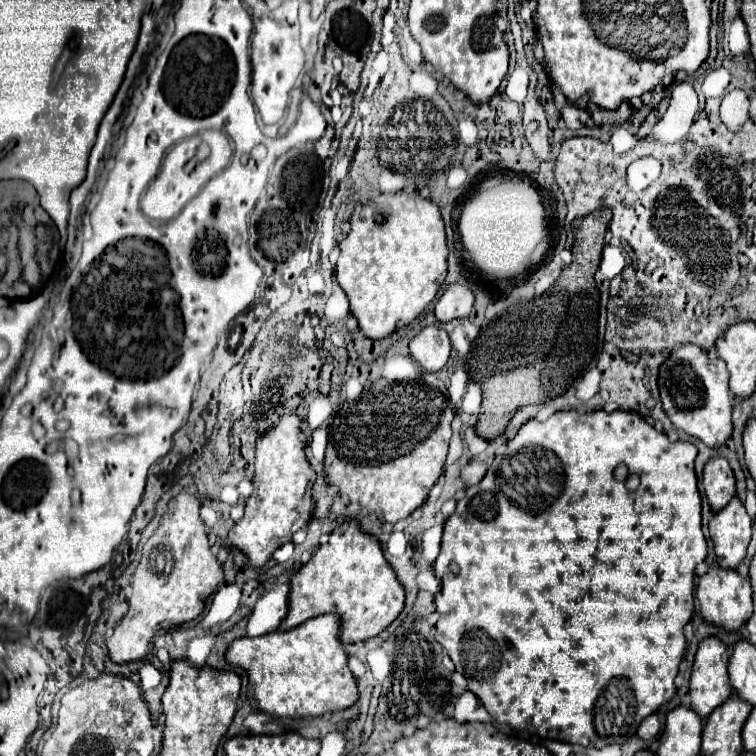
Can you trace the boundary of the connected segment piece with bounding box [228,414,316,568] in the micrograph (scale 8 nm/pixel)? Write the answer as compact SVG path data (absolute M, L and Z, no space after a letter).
M288 414L280 422L260 436L256 444L256 474L254 492L246 502L246 514L228 534L230 544L240 548L250 560L250 566L260 568L268 562L272 552L282 544L290 542L294 532L304 528L310 520L310 486L316 480L306 454L304 440L300 436L300 418Z

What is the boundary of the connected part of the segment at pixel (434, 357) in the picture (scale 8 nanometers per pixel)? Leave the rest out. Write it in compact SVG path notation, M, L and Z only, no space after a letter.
M440 326L422 328L410 342L410 354L426 370L440 370L450 358L450 338Z

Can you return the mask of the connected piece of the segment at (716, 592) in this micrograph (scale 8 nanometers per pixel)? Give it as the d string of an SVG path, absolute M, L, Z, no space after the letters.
M714 566L708 574L704 574L696 586L696 600L700 606L700 616L726 632L738 632L748 618L752 616L752 588L746 578L742 578L736 570L724 570Z

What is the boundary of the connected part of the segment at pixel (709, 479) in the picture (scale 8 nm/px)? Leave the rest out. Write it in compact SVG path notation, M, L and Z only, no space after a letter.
M712 458L704 468L704 492L714 512L722 510L736 496L734 474L726 458Z

